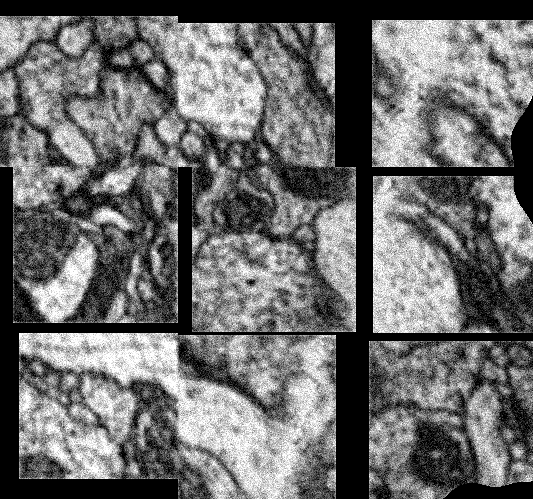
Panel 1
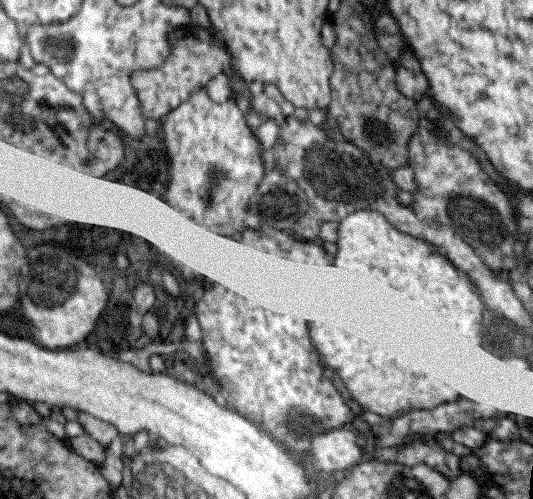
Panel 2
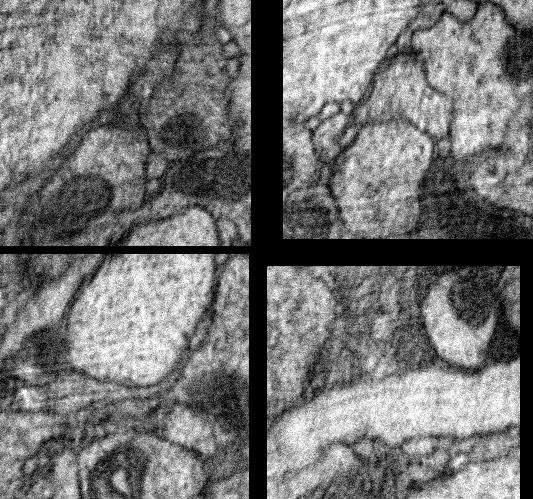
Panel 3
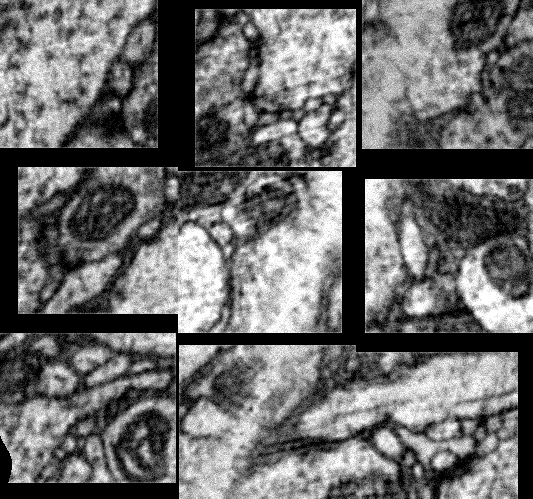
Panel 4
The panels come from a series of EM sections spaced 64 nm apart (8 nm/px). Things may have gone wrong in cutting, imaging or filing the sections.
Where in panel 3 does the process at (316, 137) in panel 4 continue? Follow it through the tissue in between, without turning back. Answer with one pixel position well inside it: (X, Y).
(324, 137)

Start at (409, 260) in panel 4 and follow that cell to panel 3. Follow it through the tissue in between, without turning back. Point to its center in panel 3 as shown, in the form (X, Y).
(389, 288)

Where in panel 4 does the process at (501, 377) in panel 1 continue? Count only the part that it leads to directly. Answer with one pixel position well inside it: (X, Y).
(119, 363)

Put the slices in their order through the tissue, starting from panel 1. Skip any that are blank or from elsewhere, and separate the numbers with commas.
1, 2, 3, 4

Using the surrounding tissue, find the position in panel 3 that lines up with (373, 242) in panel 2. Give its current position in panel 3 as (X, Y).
(182, 237)

